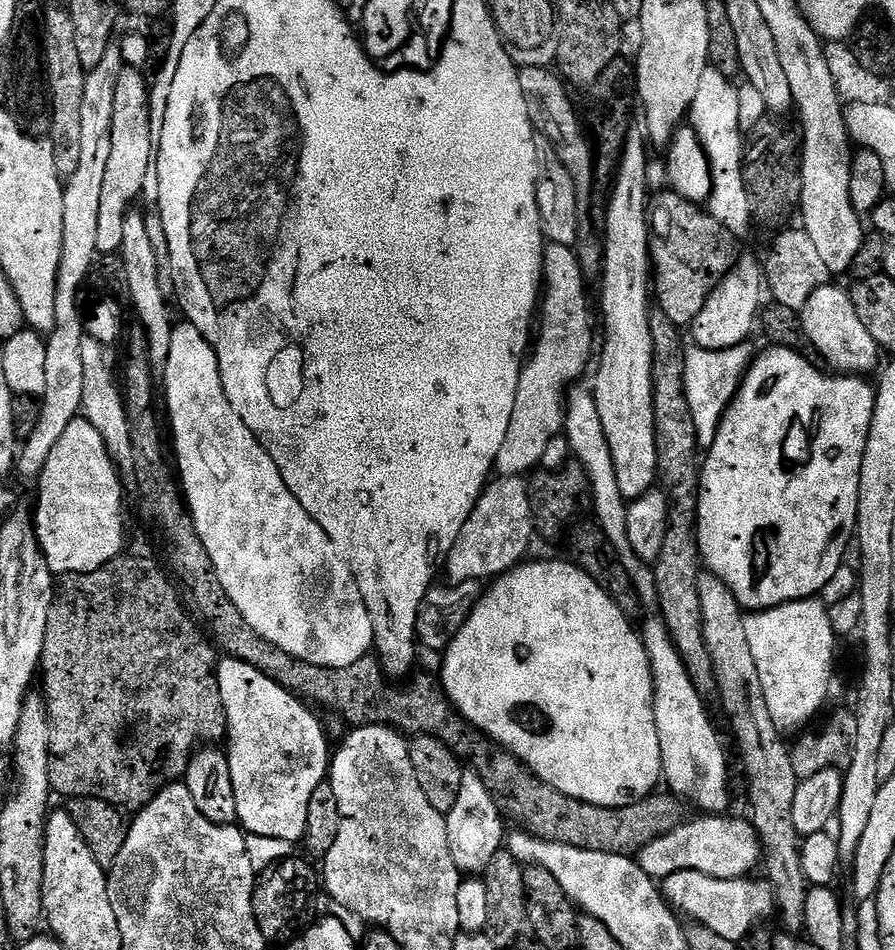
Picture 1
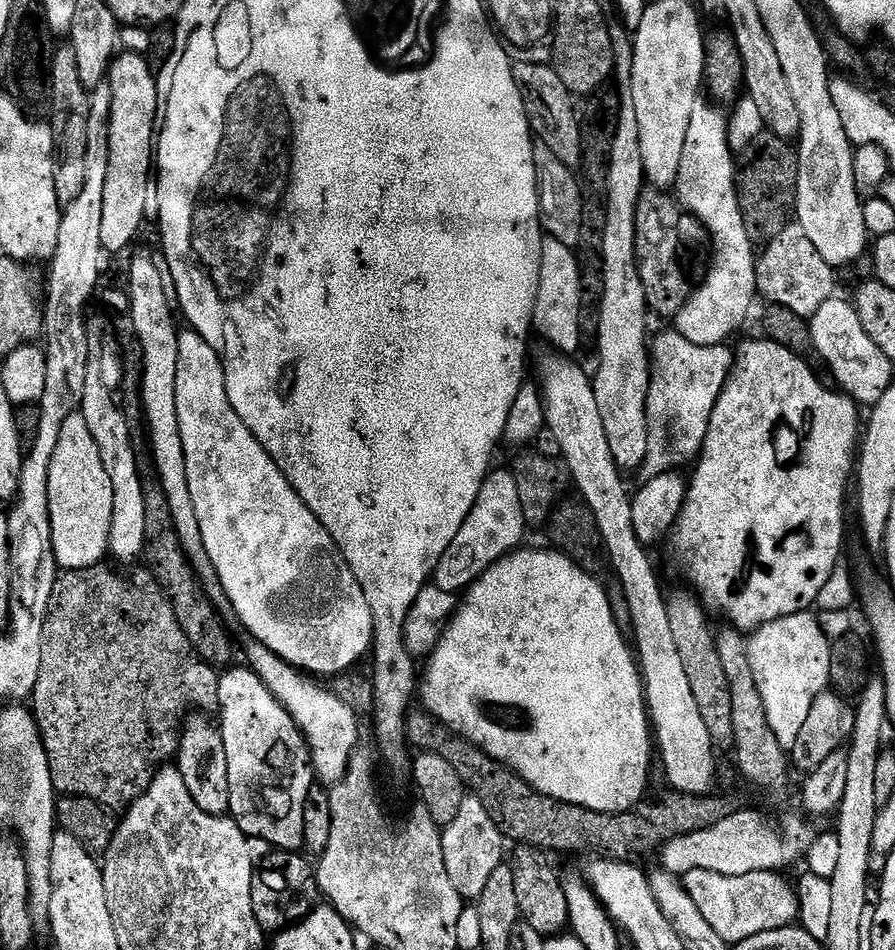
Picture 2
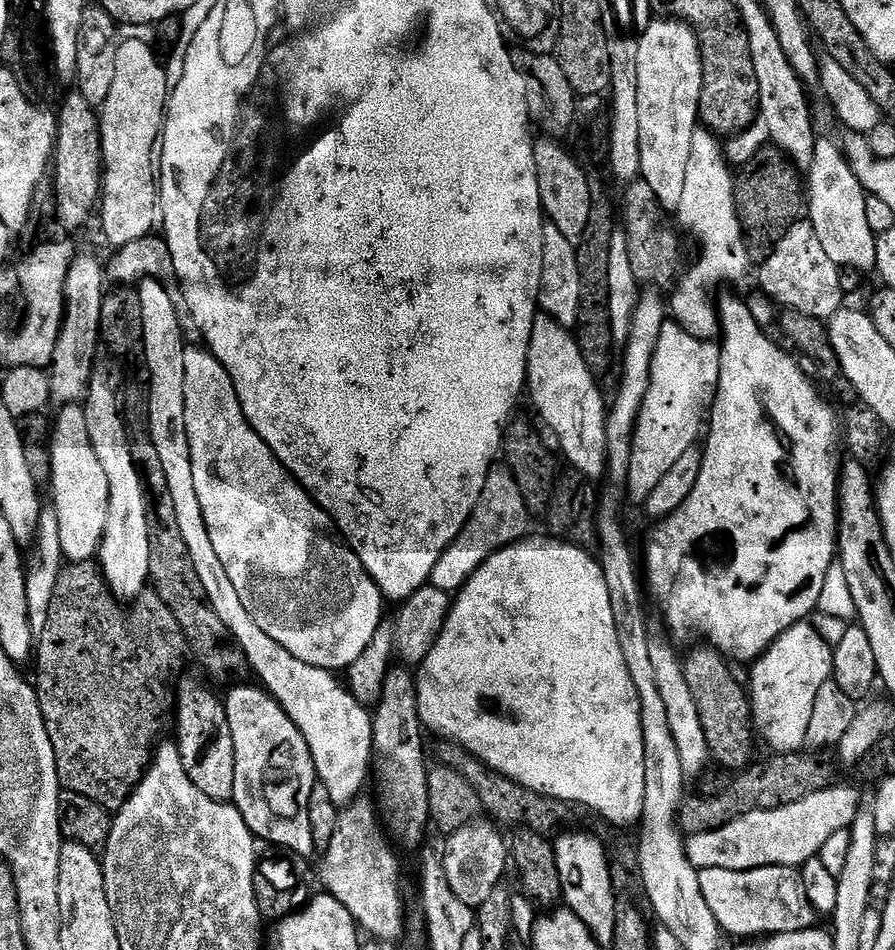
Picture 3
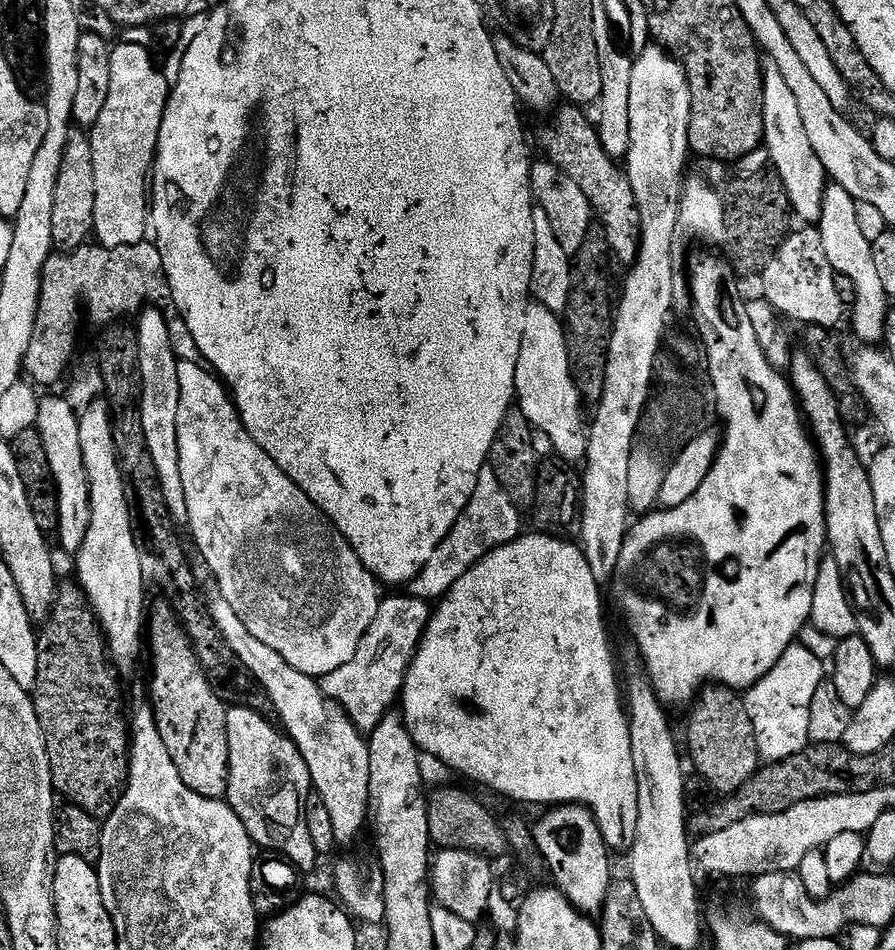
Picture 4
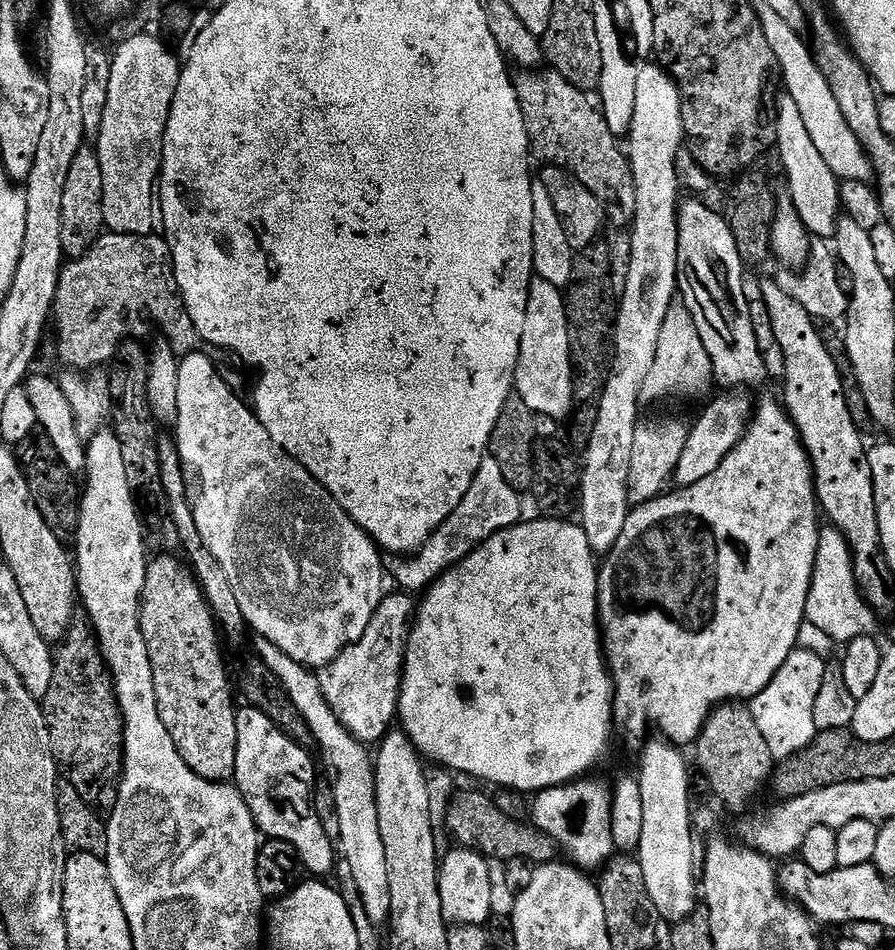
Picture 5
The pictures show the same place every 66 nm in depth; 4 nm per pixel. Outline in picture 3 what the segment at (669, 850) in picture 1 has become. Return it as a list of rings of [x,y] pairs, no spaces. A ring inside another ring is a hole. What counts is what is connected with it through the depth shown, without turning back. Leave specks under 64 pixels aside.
[[[826,787],[821,792],[804,796],[798,802],[790,802],[786,806],[778,806],[774,810],[754,810],[718,830],[710,830],[706,834],[687,837],[686,847],[690,862],[698,870],[701,868],[721,868],[722,870],[745,872],[766,866],[799,869],[807,860],[817,859],[822,846],[826,846],[827,840],[833,834],[838,834],[838,830],[851,829],[861,811],[862,805],[860,805],[858,789],[836,787]]]

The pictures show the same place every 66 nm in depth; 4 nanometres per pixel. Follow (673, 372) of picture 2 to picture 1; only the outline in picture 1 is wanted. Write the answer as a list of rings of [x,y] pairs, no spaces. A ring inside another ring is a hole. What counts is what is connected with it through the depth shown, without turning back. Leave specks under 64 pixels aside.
[[[745,342],[728,349],[702,349],[697,346],[685,351],[684,390],[688,393],[688,405],[691,408],[692,421],[696,428],[697,443],[704,448],[712,444],[717,434],[717,426],[725,410],[732,404],[744,375],[755,357],[751,343]]]

